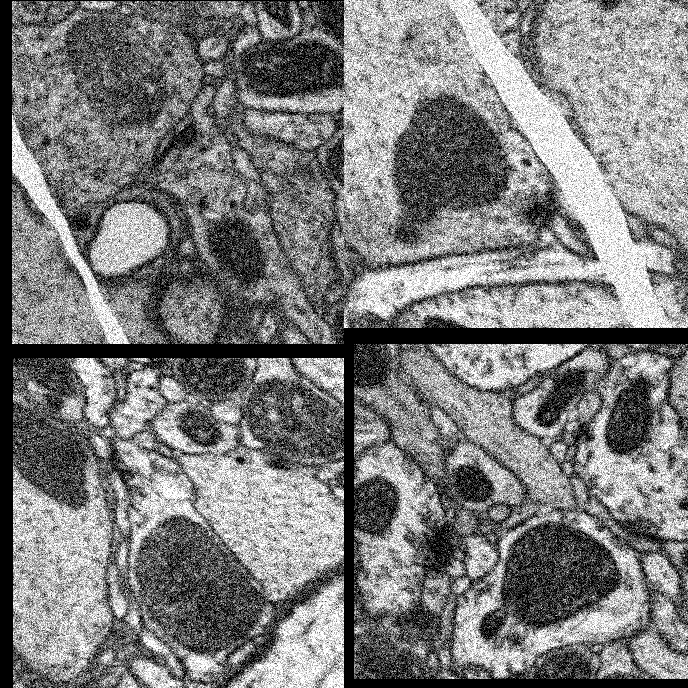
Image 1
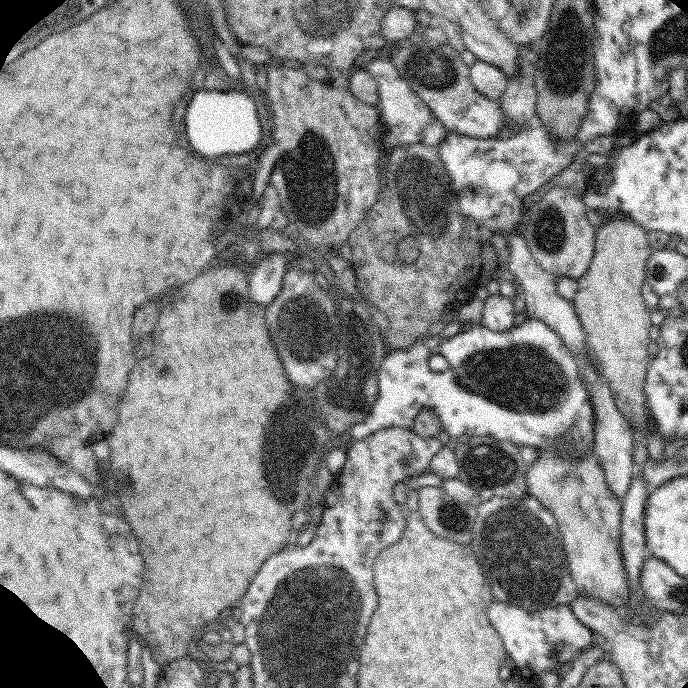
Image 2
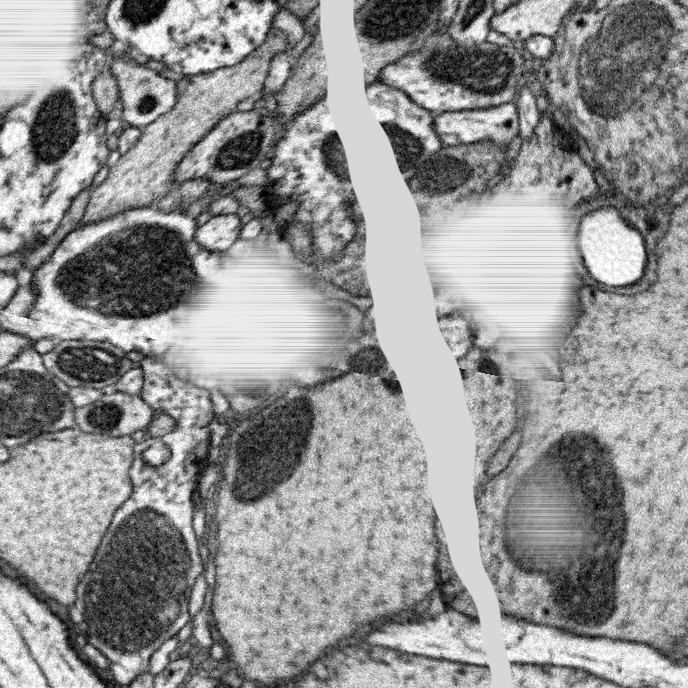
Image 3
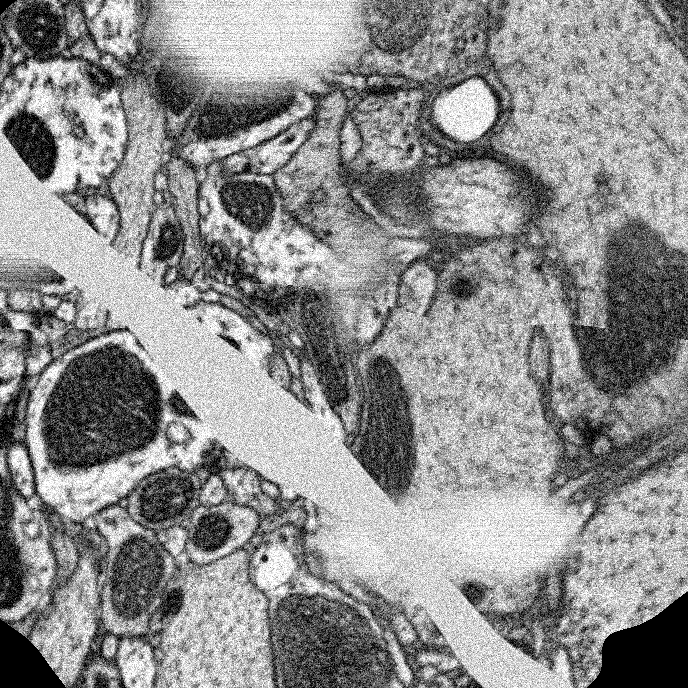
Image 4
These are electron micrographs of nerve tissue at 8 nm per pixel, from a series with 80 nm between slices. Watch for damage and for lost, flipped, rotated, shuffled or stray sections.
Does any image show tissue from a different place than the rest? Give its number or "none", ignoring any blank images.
none

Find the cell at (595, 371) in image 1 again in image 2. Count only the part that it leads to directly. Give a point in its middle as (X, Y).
(666, 271)

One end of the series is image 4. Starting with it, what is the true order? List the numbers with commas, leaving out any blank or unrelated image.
4, 1, 3, 2

